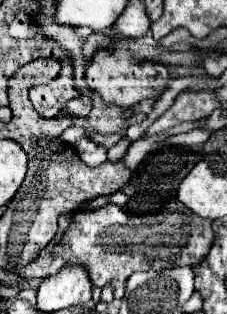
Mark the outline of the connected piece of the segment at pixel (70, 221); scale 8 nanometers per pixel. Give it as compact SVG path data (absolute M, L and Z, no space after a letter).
M171 200L159 214L149 216L127 216L119 206L111 204L93 212L71 212L61 216L55 238L41 250L35 262L25 266L25 270L19 270L19 276L27 280L47 278L73 264L89 270L87 274L93 286L103 288L107 282L113 282L115 298L121 298L119 292L123 292L125 280L133 272L159 272L173 266L195 268L205 260L211 244L211 222L197 218L197 214L189 214L189 210L177 206L175 200Z

